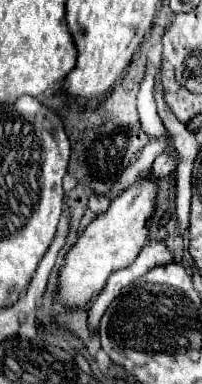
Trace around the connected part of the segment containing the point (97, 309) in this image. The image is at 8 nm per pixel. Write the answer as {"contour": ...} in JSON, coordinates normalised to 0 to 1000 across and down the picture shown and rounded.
{"contour":[[[748,630],[748,635],[728,635],[728,641],[688,656],[678,677],[668,677],[639,698],[579,708],[579,719],[550,719],[550,724],[540,724],[540,740],[510,750],[500,771],[480,771],[480,781],[460,781],[460,792],[450,792],[450,802],[441,802],[441,833],[431,833],[431,839],[441,839],[441,859],[470,865],[470,859],[490,854],[490,833],[500,833],[500,823],[520,818],[530,797],[559,786],[559,776],[569,776],[619,745],[639,745],[658,729],[718,719],[748,698],[807,693],[807,688],[837,688],[837,682],[847,682],[847,656],[827,651],[817,630]]]}

